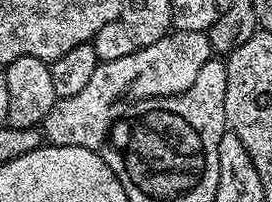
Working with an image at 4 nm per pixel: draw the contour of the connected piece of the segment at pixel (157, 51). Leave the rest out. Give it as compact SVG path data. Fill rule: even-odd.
M178 30L166 34L163 40L155 40L155 44L138 46L135 52L131 52L131 56L98 62L91 80L80 92L75 96L58 98L51 112L47 112L43 123L44 141L51 146L78 146L100 151L106 145L114 122L126 113L125 106L132 107L138 102L144 102L146 98L170 98L173 94L183 93L187 88L191 88L191 84L195 84L195 76L203 72L203 64L207 64L212 57L214 52L208 33L200 30Z

